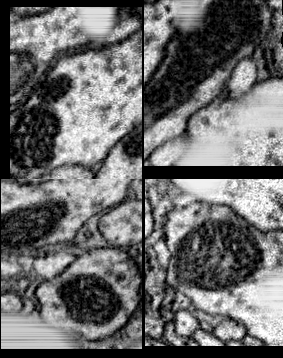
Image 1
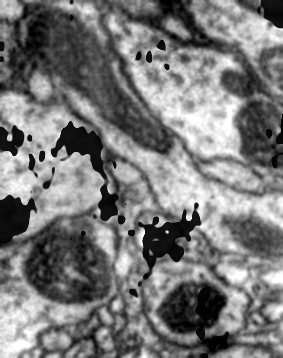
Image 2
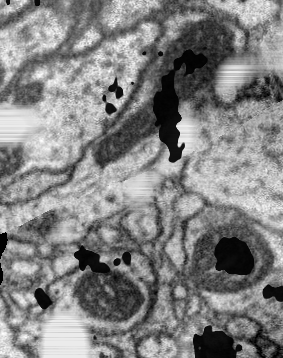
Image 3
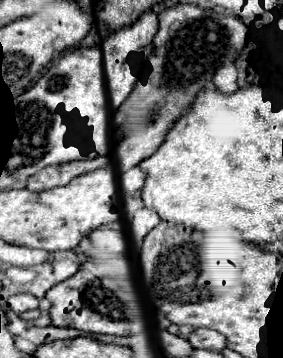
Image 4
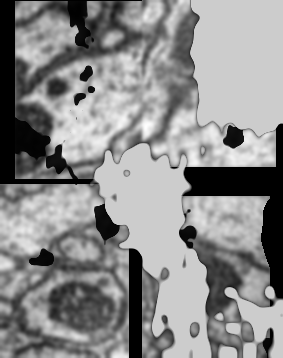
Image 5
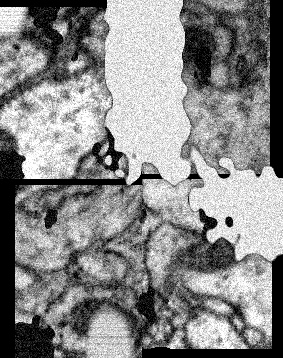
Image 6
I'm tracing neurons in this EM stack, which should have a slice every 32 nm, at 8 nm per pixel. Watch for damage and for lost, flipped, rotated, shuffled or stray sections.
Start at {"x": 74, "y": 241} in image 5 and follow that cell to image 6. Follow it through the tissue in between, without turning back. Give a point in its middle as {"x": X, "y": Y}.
{"x": 109, "y": 268}

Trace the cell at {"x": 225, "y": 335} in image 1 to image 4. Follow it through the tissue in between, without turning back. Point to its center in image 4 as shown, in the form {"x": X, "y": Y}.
{"x": 204, "y": 339}

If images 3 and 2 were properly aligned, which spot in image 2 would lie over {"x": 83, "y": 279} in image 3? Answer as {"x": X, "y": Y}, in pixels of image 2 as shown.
{"x": 215, "y": 289}

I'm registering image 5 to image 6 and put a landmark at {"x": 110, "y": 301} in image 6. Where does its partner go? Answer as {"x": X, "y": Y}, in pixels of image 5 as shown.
{"x": 89, "y": 285}

